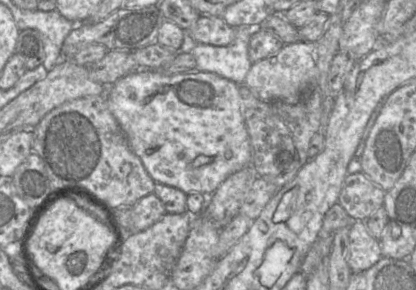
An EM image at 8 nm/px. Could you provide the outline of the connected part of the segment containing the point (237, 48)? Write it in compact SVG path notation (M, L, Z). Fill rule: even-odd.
M253 24L242 25L235 30L235 39L228 46L201 44L186 32L180 53L190 53L196 58L197 71L215 73L238 85L244 85L253 64L248 54L250 38L262 28L260 24Z

